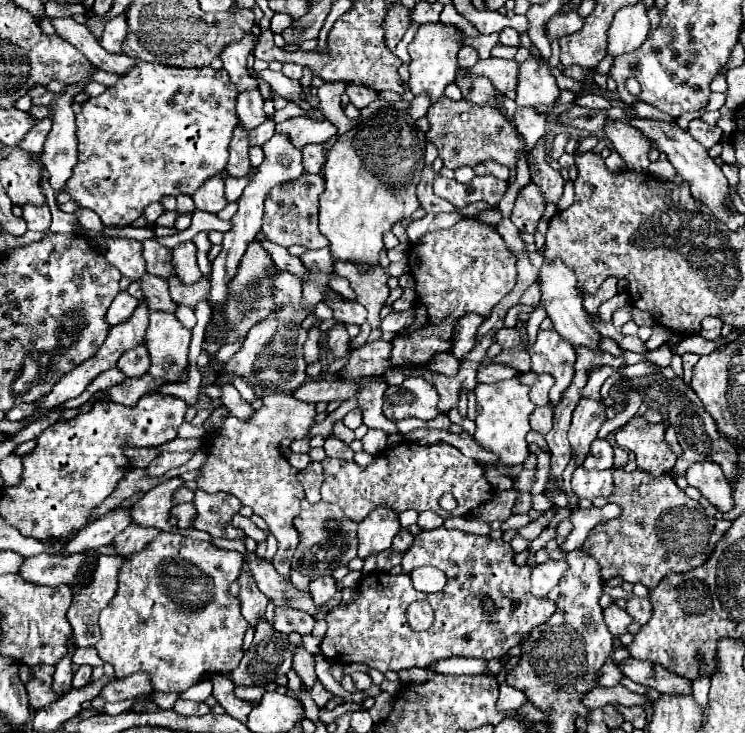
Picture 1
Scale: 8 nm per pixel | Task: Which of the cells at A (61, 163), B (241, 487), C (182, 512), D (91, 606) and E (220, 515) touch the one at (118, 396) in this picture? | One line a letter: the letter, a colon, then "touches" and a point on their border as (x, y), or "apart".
A: apart
B: apart
C: apart
D: apart
E: apart

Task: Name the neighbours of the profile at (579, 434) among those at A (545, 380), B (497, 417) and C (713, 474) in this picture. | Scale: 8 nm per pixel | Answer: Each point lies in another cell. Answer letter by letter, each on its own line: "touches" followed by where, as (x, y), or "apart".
A: apart
B: apart
C: apart

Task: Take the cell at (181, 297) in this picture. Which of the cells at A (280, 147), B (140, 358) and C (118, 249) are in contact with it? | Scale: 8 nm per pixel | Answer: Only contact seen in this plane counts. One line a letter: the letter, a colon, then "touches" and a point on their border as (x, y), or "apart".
A: touches (210, 289)
B: apart
C: apart

